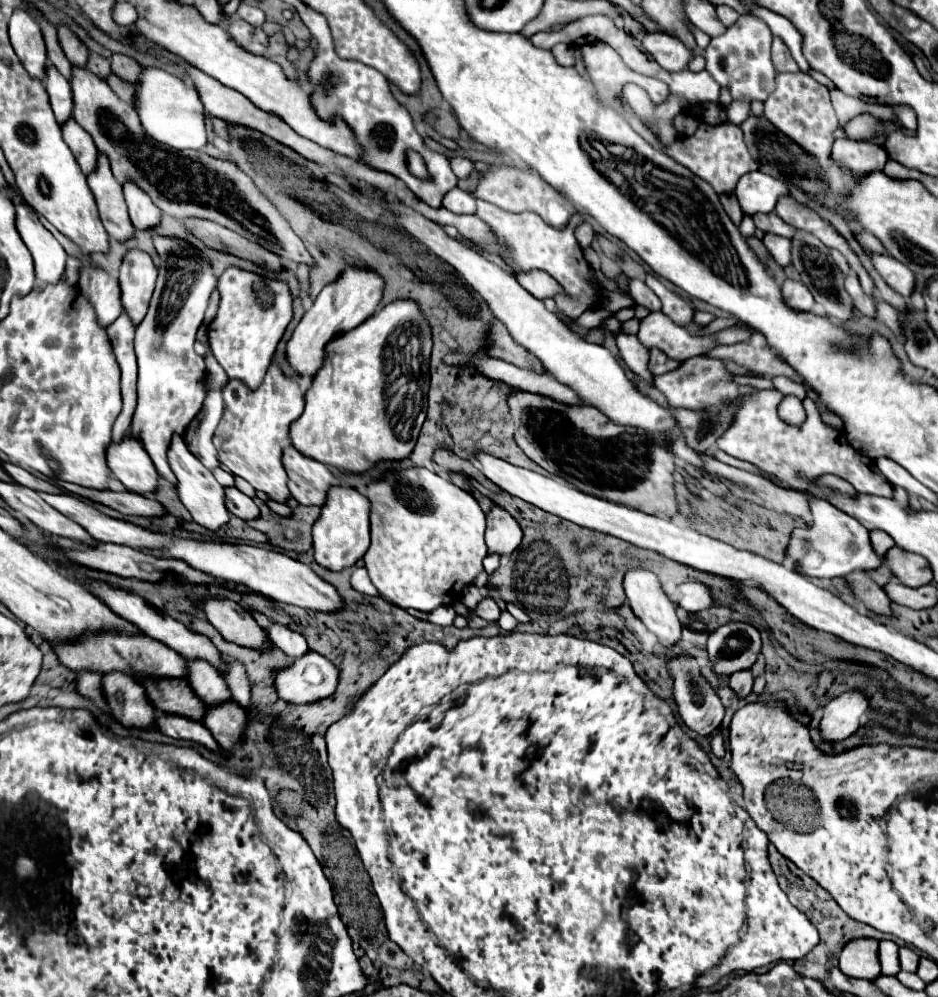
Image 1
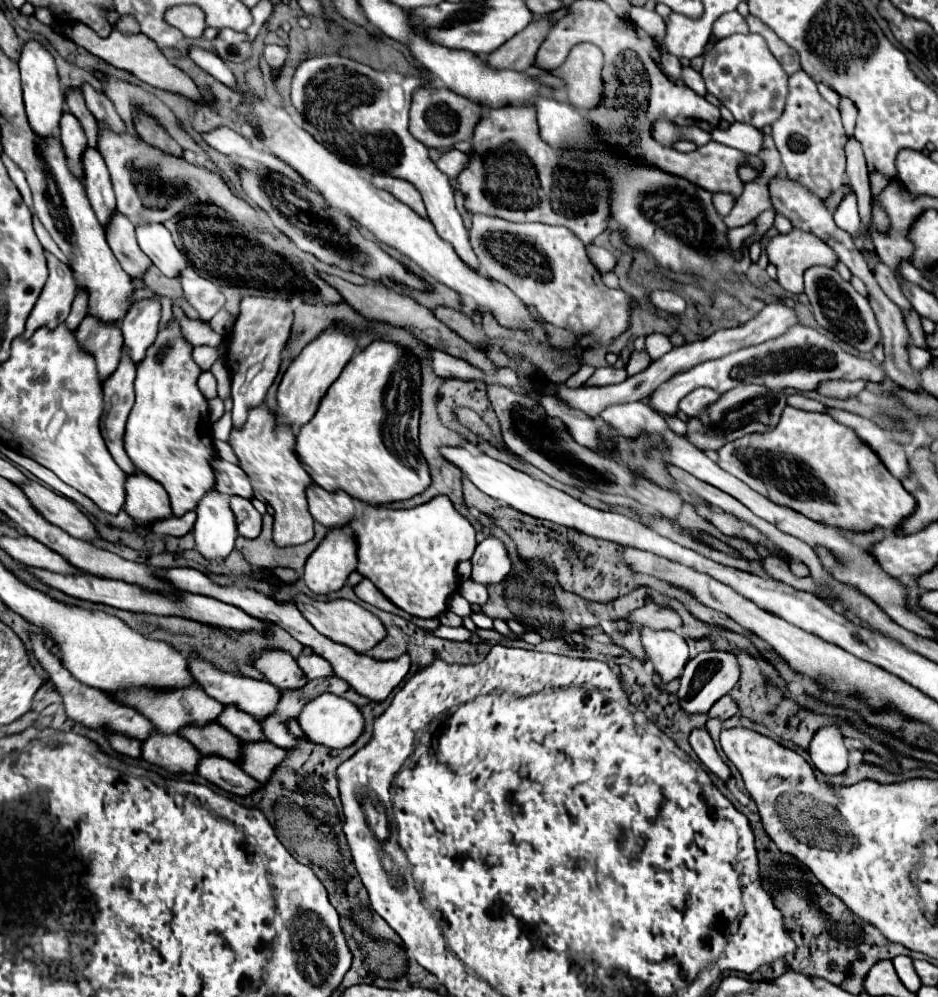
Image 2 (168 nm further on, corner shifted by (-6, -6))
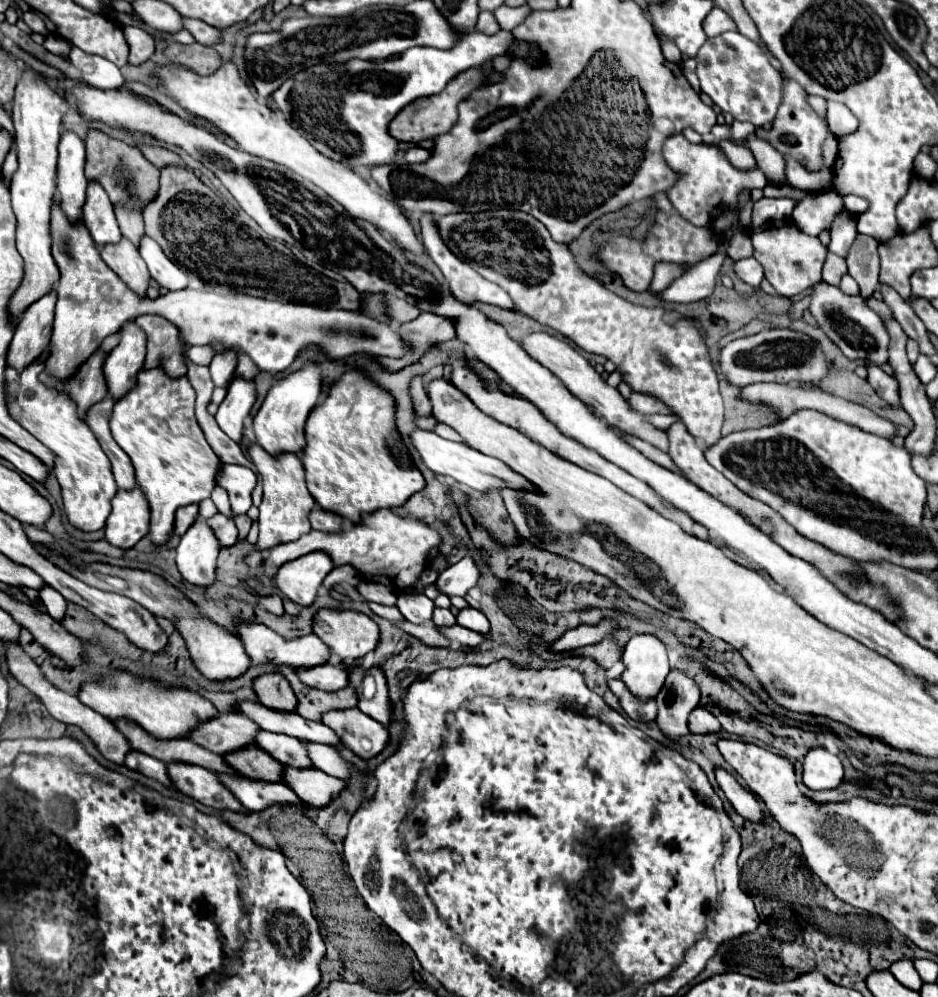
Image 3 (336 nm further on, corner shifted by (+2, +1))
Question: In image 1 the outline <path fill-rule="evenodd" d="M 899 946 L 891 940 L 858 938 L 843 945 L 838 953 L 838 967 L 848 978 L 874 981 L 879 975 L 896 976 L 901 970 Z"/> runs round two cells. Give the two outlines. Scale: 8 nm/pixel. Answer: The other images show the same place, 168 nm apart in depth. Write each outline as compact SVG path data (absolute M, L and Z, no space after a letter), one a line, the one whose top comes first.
M867 937L850 940L838 953L839 970L848 978L874 981L881 975L878 944L879 941Z
M881 940L878 944L878 960L881 974L896 976L901 970L899 956L899 946L891 940Z

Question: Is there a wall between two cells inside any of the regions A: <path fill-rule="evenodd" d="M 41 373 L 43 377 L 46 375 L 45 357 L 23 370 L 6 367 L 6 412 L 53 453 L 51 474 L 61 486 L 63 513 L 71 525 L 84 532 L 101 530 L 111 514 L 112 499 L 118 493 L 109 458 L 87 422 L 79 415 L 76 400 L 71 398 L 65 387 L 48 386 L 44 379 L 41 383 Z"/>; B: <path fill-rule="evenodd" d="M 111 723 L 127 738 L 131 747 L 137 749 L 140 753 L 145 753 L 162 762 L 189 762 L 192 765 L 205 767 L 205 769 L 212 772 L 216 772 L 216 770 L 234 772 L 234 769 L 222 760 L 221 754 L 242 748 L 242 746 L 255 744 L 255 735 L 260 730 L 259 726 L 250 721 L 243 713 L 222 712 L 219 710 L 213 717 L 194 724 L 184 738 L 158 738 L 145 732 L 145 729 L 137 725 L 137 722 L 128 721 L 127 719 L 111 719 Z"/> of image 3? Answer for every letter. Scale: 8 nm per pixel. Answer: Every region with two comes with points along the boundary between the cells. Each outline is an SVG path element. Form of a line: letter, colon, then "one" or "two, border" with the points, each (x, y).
A: one
B: two, border (183, 738), (192, 740), (219, 756)

